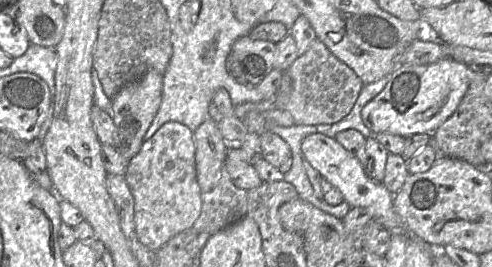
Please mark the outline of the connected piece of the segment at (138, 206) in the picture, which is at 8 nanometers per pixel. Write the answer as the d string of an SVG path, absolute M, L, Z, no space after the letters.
M179 122L162 125L128 164L124 175L134 197L139 241L151 250L165 245L178 233L193 227L202 208L197 182L194 131Z

